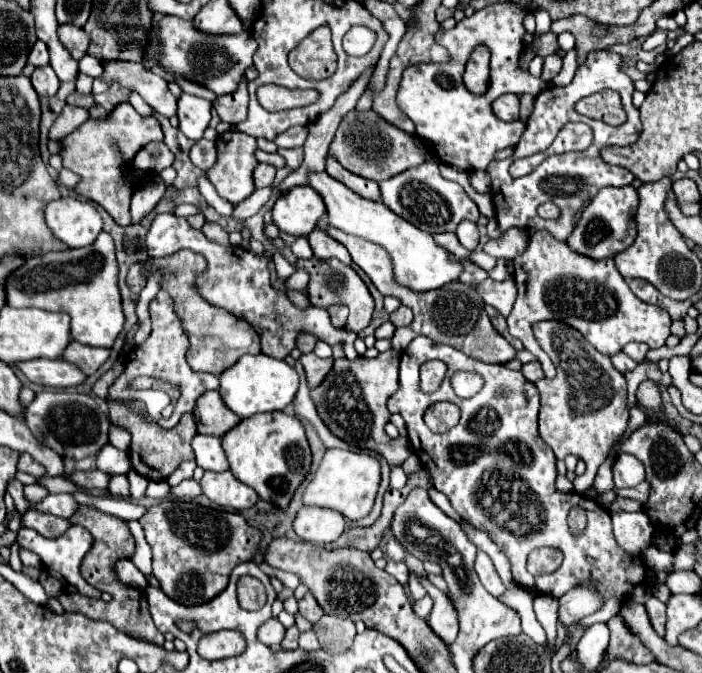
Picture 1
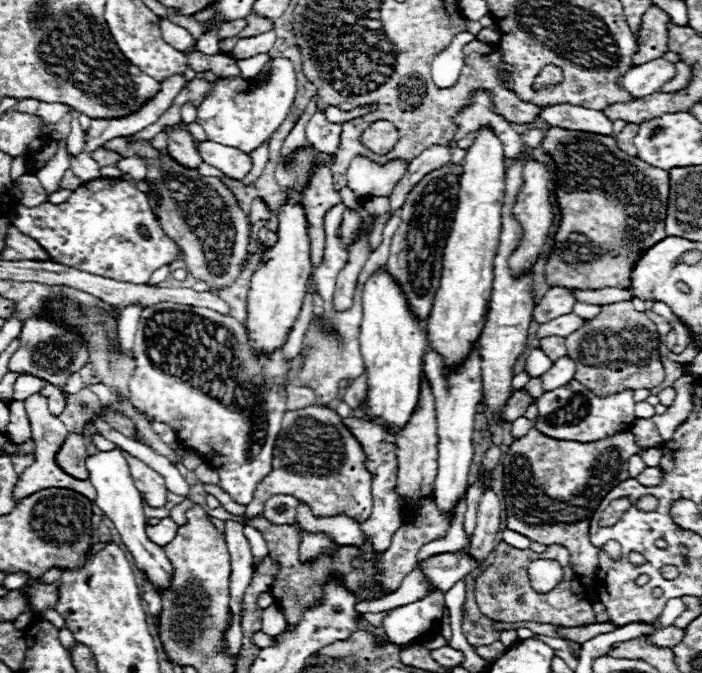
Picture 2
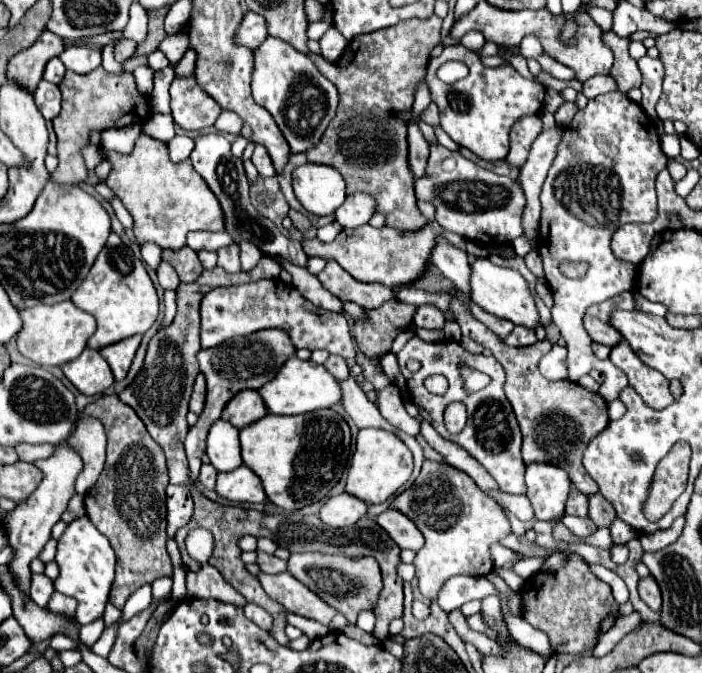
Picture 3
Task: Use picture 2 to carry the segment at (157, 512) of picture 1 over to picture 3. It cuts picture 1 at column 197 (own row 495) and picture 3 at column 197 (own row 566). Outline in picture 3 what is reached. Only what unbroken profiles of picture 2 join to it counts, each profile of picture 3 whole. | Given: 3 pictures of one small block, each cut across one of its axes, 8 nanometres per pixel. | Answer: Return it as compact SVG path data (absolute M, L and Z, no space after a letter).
M210 564L202 566L202 570L198 572L188 572L186 584L188 584L188 598L214 598L226 604L236 604L236 606L248 604L248 600L234 590L222 578L222 574Z

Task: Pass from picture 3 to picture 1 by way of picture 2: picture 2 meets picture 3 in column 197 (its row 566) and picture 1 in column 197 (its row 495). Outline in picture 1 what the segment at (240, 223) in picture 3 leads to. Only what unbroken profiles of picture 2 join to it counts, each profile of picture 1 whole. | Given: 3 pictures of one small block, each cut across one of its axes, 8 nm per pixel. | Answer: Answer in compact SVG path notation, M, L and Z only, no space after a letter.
M182 94L178 98L178 114L176 114L180 122L178 124L180 132L194 142L200 140L210 124L210 110L212 110L212 102L190 94Z

